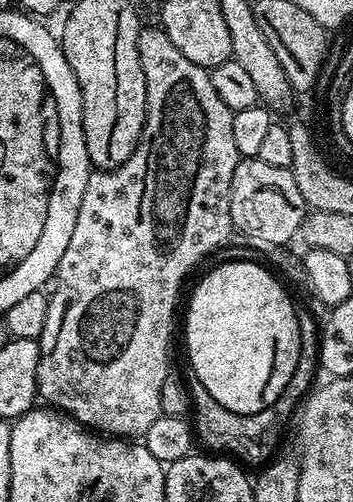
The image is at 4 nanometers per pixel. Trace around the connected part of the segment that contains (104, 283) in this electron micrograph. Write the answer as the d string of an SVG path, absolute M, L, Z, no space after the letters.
M160 26L153 28L142 27L137 34L137 49L139 50L139 62L143 66L143 78L147 86L147 106L145 107L145 125L141 131L139 142L135 146L135 150L131 154L131 158L127 158L127 162L123 162L123 166L118 168L110 168L108 170L90 171L87 178L87 186L83 190L83 202L79 202L79 210L75 218L75 230L71 230L71 242L67 242L67 250L63 250L63 258L57 264L55 273L55 283L52 285L53 292L49 296L49 305L47 306L47 322L43 322L43 334L39 341L41 349L39 350L39 364L37 366L37 395L46 405L52 406L70 416L79 423L85 425L86 429L92 430L98 434L104 434L109 438L141 438L144 437L151 422L155 422L155 418L161 415L161 407L159 406L159 390L163 388L163 378L167 378L171 371L169 365L169 335L173 332L173 311L177 308L177 295L181 292L181 283L185 280L185 275L200 262L204 256L212 254L216 248L221 248L229 240L229 235L234 235L235 229L231 222L231 206L229 205L229 195L231 194L231 174L235 174L235 166L239 159L235 150L235 138L231 135L231 122L233 121L233 113L229 111L227 106L223 106L223 98L219 98L219 94L215 94L215 86L211 86L211 78L206 69L195 66L195 62L183 58L183 54L179 54L179 50L175 50L171 38L167 38L167 34Z

